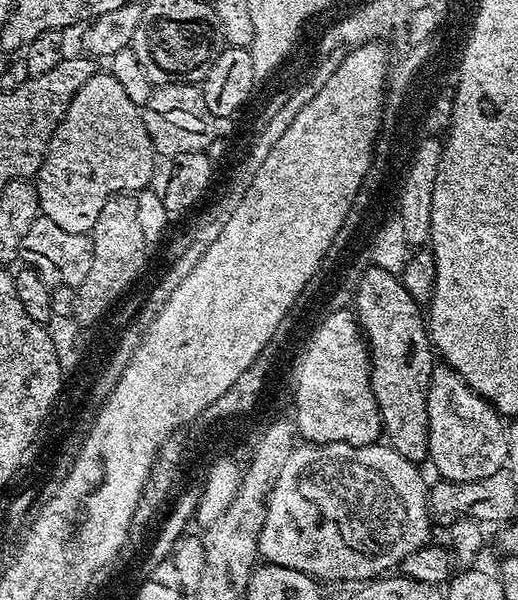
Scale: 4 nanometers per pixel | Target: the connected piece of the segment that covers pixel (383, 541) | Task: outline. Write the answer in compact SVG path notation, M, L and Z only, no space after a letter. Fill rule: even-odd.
M308 443L296 446L294 451L289 453L289 461L281 469L281 477L275 479L271 495L267 498L267 516L259 534L259 554L264 560L273 565L285 565L316 580L323 579L348 579L349 582L358 584L360 581L370 581L382 576L390 569L398 568L400 561L409 557L417 549L421 549L432 542L431 526L433 520L430 511L427 509L427 492L429 490L428 480L423 480L420 468L416 464L405 461L401 453L397 453L392 447L386 445L372 445L369 447L354 447L344 443Z

